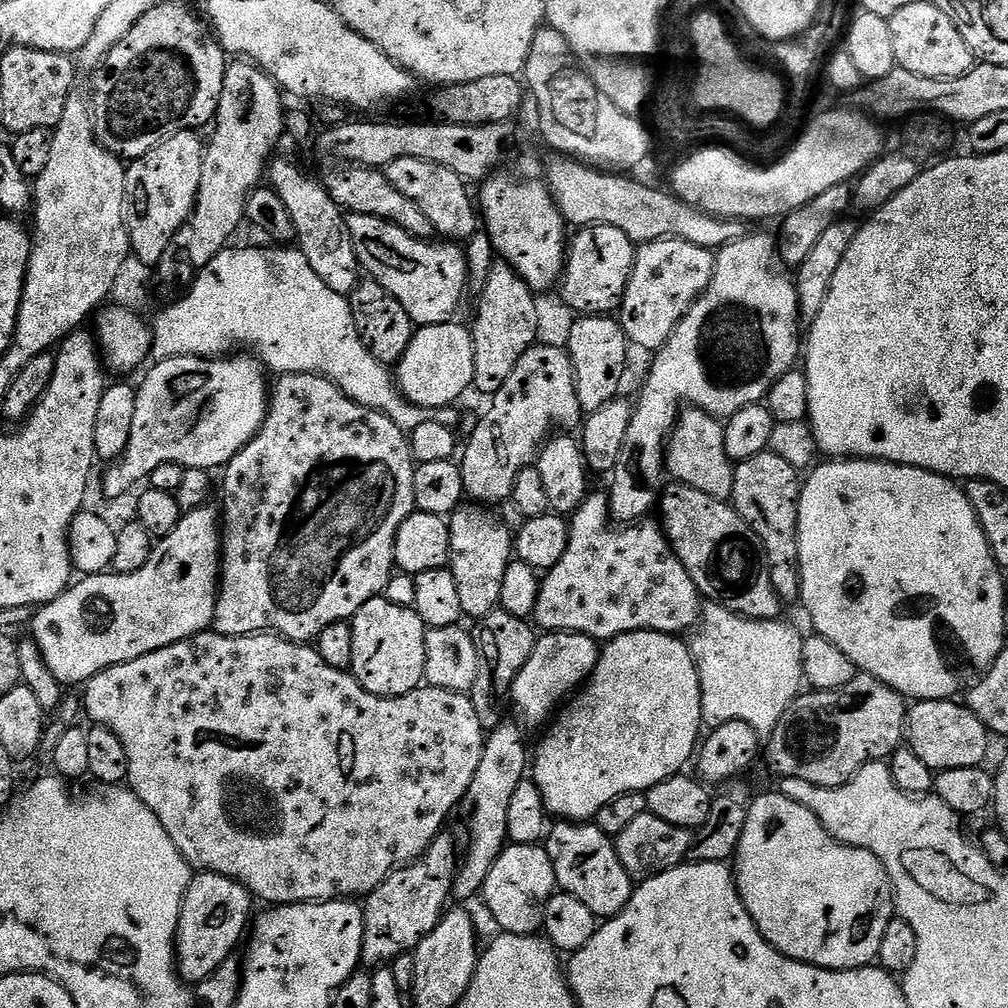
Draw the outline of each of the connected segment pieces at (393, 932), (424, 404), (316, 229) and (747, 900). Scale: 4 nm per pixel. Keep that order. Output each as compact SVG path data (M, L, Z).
M441 834L435 842L424 852L424 855L402 868L396 869L381 882L374 891L368 893L363 901L364 909L364 937L362 938L361 961L365 965L384 966L396 959L397 956L407 956L422 942L424 936L429 936L442 919L442 913L449 907L448 896L453 895L458 871L458 852L456 844Z
M457 322L426 324L416 329L406 354L400 359L394 379L400 395L419 408L450 408L467 388L473 387L474 346L472 333Z
M273 159L266 169L266 180L275 188L278 198L286 202L286 210L290 210L290 219L296 231L295 243L302 254L306 254L306 262L334 290L334 294L351 297L353 288L362 279L360 259L356 257L354 242L348 233L348 216L343 208L338 207L334 198L324 189L323 183L312 176L307 176L296 164L288 160Z
M772 790L765 796L757 798L753 804L747 805L748 817L746 818L746 830L742 830L742 838L736 847L734 857L734 875L736 877L736 889L750 914L754 918L754 926L774 946L783 956L790 960L797 960L803 964L813 964L816 968L829 968L831 972L849 972L855 968L869 967L876 960L878 946L882 946L882 934L886 934L886 926L894 918L894 897L892 894L892 884L888 881L888 872L882 866L882 862L870 850L861 848L851 848L849 844L838 843L829 832L806 810L806 806L798 806L798 802L790 802L779 790Z

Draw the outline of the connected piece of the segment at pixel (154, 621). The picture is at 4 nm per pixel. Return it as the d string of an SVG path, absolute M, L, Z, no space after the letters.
M205 506L194 510L193 512L185 512L180 517L178 526L174 526L174 530L169 536L157 539L155 541L150 558L146 562L146 566L142 566L142 570L131 572L128 576L119 574L109 574L108 572L100 572L96 576L85 576L77 579L62 595L56 600L51 600L48 604L43 605L35 613L36 617L32 620L31 639L36 641L40 657L46 662L46 666L50 670L50 674L54 674L54 678L58 678L58 682L65 686L71 684L87 685L102 670L106 670L110 666L118 666L130 662L134 658L142 658L146 654L150 654L154 650L162 650L171 644L177 644L183 640L189 640L191 636L196 636L200 632L207 632L212 628L212 620L216 616L216 594L218 591L218 581L220 578L220 570L222 567L222 528L218 523L218 512L212 509L212 506Z

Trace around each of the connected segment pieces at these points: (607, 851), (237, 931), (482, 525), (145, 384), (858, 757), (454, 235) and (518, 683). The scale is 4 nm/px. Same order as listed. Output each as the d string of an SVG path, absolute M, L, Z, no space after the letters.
M556 822L551 825L550 840L560 844L560 849L554 852L559 891L569 892L571 896L578 898L578 902L590 906L590 910L598 918L614 917L628 905L634 891L634 878L622 866L613 837L606 835L592 822Z
M201 872L193 875L192 885L184 895L184 905L180 911L180 921L176 931L174 955L176 971L181 980L189 986L199 986L222 962L233 959L236 943L245 939L253 919L254 897L248 889L236 880L222 874Z
M466 504L448 518L451 542L448 568L458 583L464 616L474 620L484 619L501 603L503 577L514 552L513 533L495 513L493 516L490 512L493 511L476 504Z
M232 354L227 358L205 358L203 356L179 356L169 360L161 360L153 363L152 369L148 372L148 377L141 384L138 384L136 394L136 409L134 410L134 426L130 426L130 442L126 446L124 455L111 465L112 468L104 476L104 492L110 499L116 500L119 496L124 496L139 480L147 481L154 470L163 464L179 464L181 468L206 468L209 470L223 469L250 441L256 437L262 422L268 413L268 401L270 399L269 381L264 381L266 377L265 369L259 359L253 358L248 354Z
M858 674L838 690L805 691L796 697L780 720L780 726L770 733L766 744L768 768L776 778L802 778L814 786L837 788L854 778L862 766L887 761L905 743L904 727L908 717L909 701L878 678Z
M398 158L390 162L386 169L388 181L394 190L402 190L406 198L418 202L422 214L430 218L433 229L441 232L441 237L452 242L465 242L478 228L478 208L474 196L468 193L469 185L454 170L446 170L446 166L438 166L434 162L422 162L422 158Z
M577 632L541 635L526 666L522 666L518 678L512 683L510 700L516 703L516 708L520 711L519 719L532 728L538 727L539 724L547 725L557 709L591 677L596 663L600 661L601 651L601 645L597 641Z

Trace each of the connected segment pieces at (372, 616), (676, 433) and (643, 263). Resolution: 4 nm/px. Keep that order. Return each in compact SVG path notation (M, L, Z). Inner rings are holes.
M377 598L363 604L350 623L354 634L354 658L350 671L367 692L375 696L405 696L421 687L426 662L426 646L424 645L426 629L422 618L418 618L415 608L394 606L394 602Z
M685 407L668 438L666 472L675 483L702 490L702 494L710 494L710 498L731 501L736 470L734 462L726 454L724 424L700 408Z
M655 240L652 244L642 244L636 249L636 261L632 267L632 277L624 291L624 301L618 309L618 319L628 336L629 345L658 350L674 334L682 318L692 309L692 303L710 286L716 257L713 249L694 246L685 240Z

